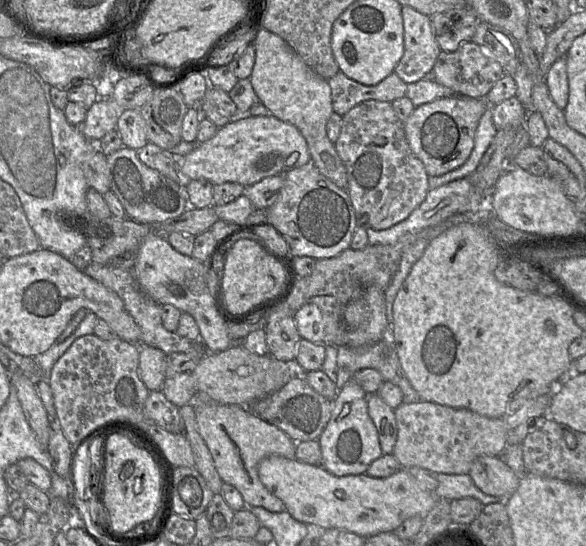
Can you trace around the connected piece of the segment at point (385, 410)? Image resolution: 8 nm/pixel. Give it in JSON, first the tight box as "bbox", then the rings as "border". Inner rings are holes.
{"bbox":[367,394,398,454],"border":[[[377,394],[367,395],[368,413],[372,418],[379,436],[383,454],[392,454],[398,436],[395,410]]]}

